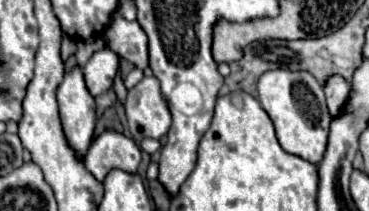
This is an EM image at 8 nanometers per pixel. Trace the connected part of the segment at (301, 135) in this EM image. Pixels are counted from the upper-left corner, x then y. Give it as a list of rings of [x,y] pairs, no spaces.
[[[270,70],[258,80],[258,100],[274,122],[280,146],[290,154],[298,154],[304,160],[318,164],[326,150],[330,124],[330,112],[320,82],[308,70]]]

